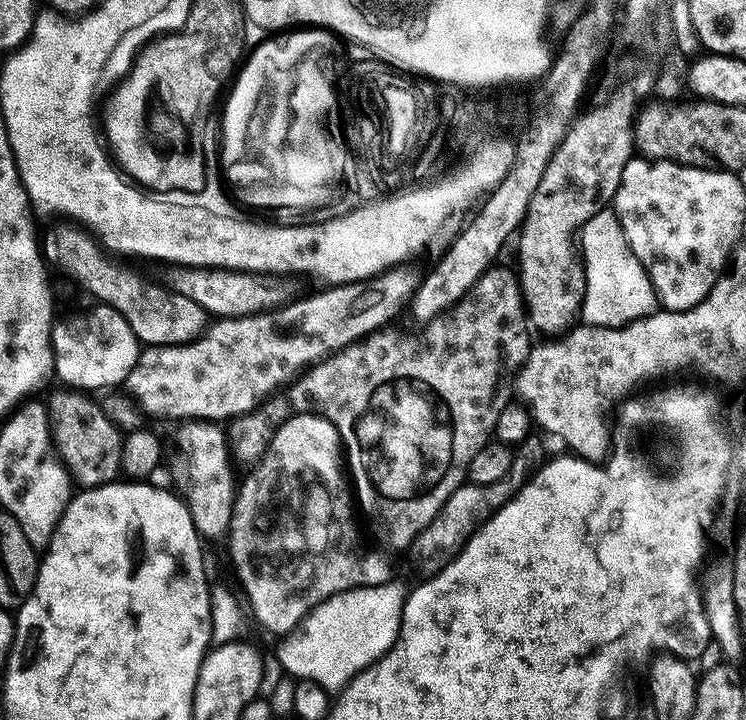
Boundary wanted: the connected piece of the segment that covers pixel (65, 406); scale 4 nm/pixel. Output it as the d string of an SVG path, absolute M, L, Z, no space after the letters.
M62 390L46 400L52 447L69 476L81 489L113 483L121 475L122 434L106 418L103 407L80 390Z

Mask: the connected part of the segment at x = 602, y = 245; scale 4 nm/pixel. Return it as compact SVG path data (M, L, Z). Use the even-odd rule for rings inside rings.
M615 211L596 212L594 218L584 223L578 233L578 247L586 274L583 323L614 328L657 311L658 301L654 286L642 262L634 258L634 250L630 250L630 242L626 242L626 234Z

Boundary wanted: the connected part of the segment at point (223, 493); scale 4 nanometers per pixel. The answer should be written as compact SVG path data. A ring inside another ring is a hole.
M212 422L187 423L182 434L184 472L188 478L189 494L186 503L192 521L201 537L223 537L230 526L232 503L236 501L237 489L232 488L233 461L228 451L228 438L223 427Z

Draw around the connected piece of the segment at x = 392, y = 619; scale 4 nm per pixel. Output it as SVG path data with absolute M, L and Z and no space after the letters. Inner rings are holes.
M389 582L382 585L370 585L372 592L361 592L358 587L338 593L340 600L333 600L330 597L322 601L322 616L320 616L320 681L314 678L318 686L325 689L329 694L339 693L350 683L356 675L364 668L370 667L379 656L385 656L390 646L398 638L400 623L402 622L402 610L404 609L404 598L406 588L397 582Z

